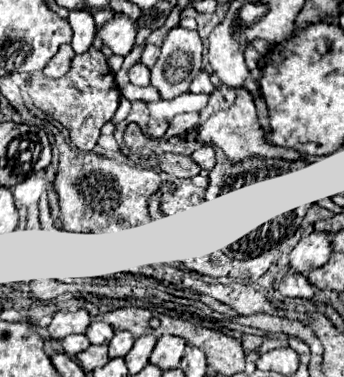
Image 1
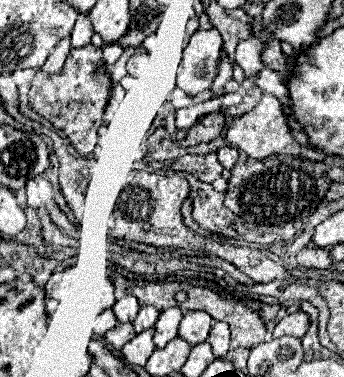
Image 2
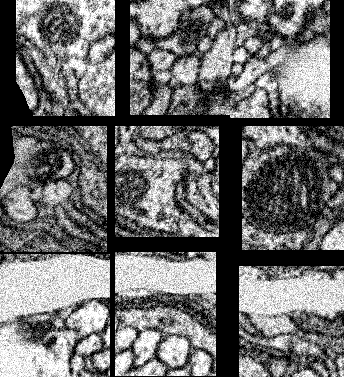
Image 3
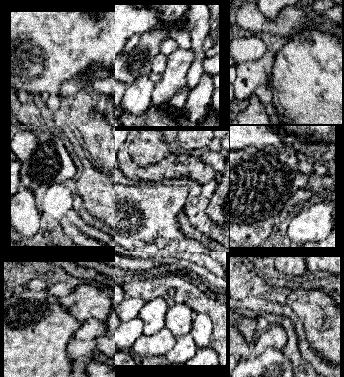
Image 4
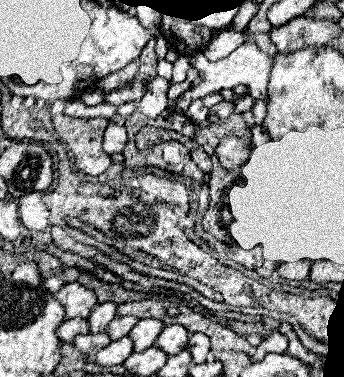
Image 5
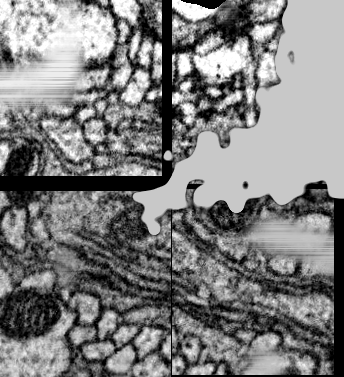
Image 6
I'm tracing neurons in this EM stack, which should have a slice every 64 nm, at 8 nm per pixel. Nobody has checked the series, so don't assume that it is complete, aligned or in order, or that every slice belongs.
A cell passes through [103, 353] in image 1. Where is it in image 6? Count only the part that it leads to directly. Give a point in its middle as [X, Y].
[95, 352]

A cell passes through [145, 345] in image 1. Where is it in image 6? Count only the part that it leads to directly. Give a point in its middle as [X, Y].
[149, 340]

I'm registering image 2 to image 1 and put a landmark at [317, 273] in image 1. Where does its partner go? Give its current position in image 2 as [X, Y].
[334, 253]

